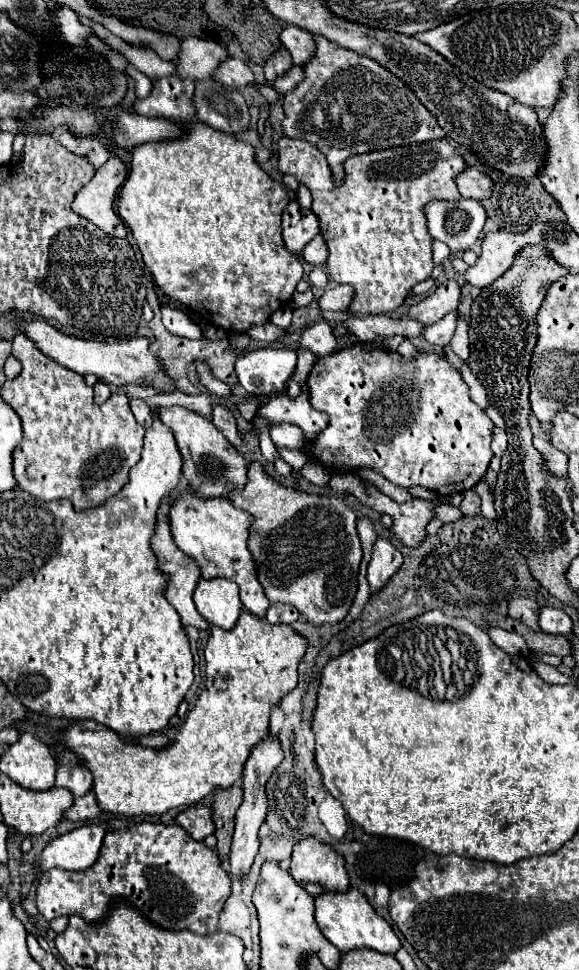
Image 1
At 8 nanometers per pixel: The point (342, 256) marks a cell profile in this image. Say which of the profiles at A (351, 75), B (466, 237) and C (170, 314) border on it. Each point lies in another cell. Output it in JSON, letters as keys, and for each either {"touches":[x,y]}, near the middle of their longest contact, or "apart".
{"A":{"touches":[354,155]},"B":{"touches":[425,215]},"C":"apart"}

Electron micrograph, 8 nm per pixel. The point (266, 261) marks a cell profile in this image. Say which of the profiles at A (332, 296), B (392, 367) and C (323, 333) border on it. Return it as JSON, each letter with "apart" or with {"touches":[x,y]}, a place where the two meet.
{"A":"apart","B":"apart","C":"apart"}

